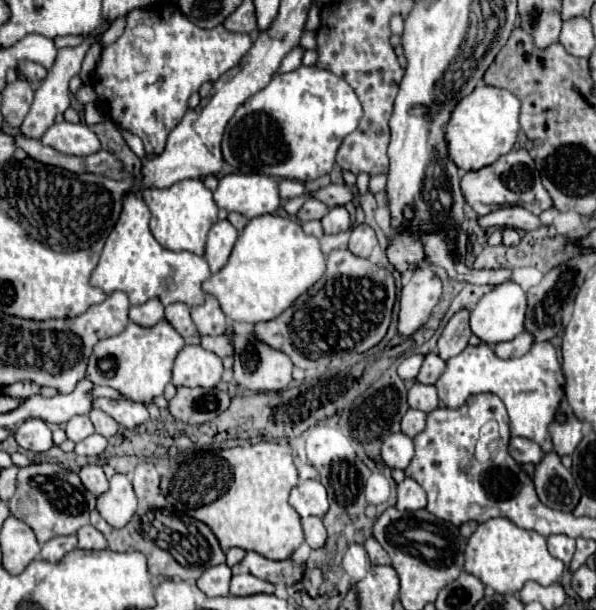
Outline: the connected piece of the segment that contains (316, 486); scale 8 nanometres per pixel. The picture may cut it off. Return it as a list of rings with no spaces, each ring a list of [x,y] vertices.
[[[319,480],[299,482],[289,494],[289,504],[299,512],[301,518],[305,518],[305,516],[321,518],[321,516],[325,516],[325,512],[329,508],[325,486]]]

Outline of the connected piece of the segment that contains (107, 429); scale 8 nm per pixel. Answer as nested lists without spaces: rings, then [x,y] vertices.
[[[93,408],[91,414],[89,414],[89,418],[91,418],[91,422],[93,422],[97,434],[101,434],[101,436],[105,436],[105,438],[111,438],[113,434],[117,434],[119,424],[117,424],[109,414],[105,414],[103,410]]]

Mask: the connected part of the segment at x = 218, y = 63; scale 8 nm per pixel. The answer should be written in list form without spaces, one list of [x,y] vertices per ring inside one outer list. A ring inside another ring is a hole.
[[[170,1],[165,2],[165,12],[157,14],[149,14],[147,10],[133,10],[127,14],[123,35],[101,52],[101,58],[97,62],[97,80],[93,84],[97,92],[97,104],[101,112],[111,118],[119,128],[139,136],[145,144],[147,154],[161,154],[167,142],[167,134],[181,122],[189,108],[189,96],[197,92],[203,82],[215,82],[221,74],[239,64],[241,56],[245,56],[251,44],[253,40],[249,34],[229,32],[223,24],[209,30],[195,26],[179,10],[179,6]]]

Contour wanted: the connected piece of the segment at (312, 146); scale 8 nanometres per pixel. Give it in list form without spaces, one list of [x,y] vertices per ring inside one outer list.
[[[299,66],[293,72],[277,74],[269,86],[261,92],[249,96],[229,120],[223,134],[223,160],[243,174],[267,174],[275,178],[289,180],[315,180],[323,174],[329,174],[335,166],[335,154],[343,138],[351,134],[363,116],[361,102],[353,88],[339,76],[317,66]]]

